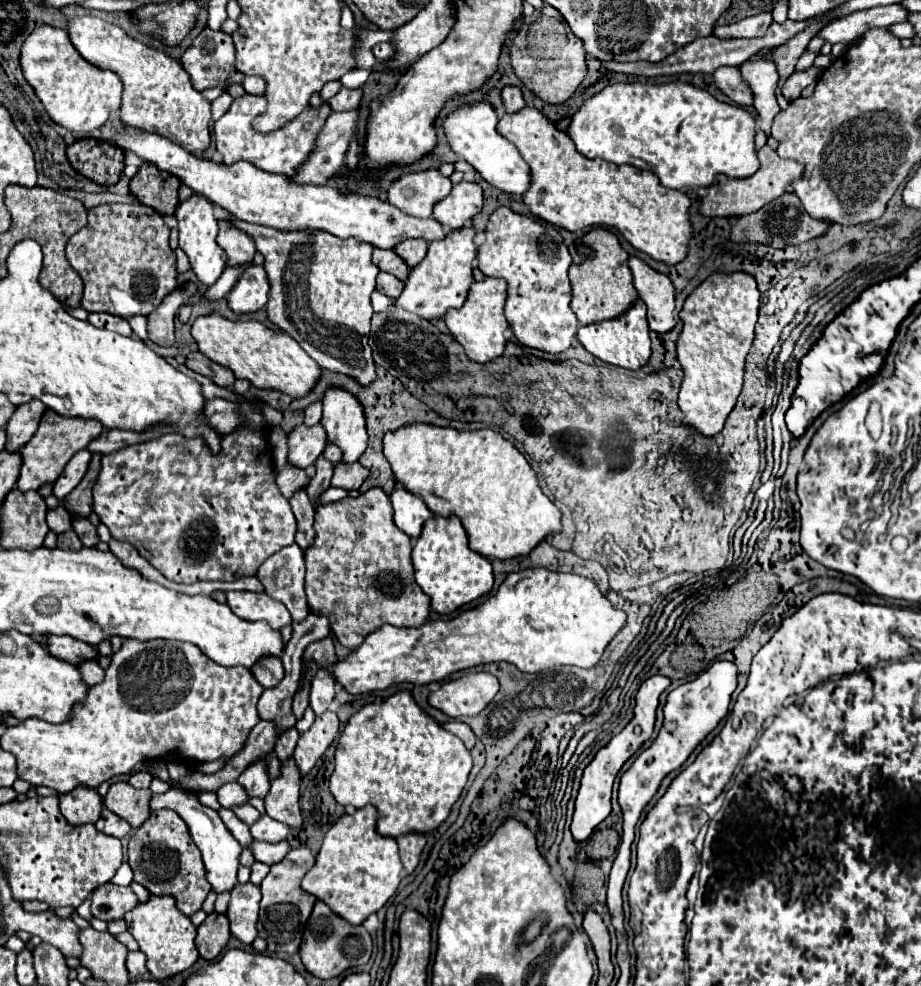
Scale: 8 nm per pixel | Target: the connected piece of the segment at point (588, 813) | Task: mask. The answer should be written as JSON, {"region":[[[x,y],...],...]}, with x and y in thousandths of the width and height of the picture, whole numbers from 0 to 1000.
{"region":[[[708,686],[704,688],[695,700],[691,702],[691,716],[688,716],[688,728],[680,734],[680,738],[669,744],[656,759],[651,759],[645,767],[645,771],[634,779],[634,785],[632,785],[632,797],[630,797],[630,803],[628,803],[628,809],[625,809],[625,822],[623,822],[623,832],[621,832],[621,848],[623,852],[632,854],[636,852],[643,842],[664,824],[664,817],[662,817],[662,809],[664,809],[664,795],[667,795],[667,789],[669,785],[673,783],[673,779],[678,777],[678,773],[708,746],[708,740],[710,740],[710,730],[712,730],[712,718],[714,718],[714,708],[717,704],[725,698],[727,694],[727,688],[723,686]]]}

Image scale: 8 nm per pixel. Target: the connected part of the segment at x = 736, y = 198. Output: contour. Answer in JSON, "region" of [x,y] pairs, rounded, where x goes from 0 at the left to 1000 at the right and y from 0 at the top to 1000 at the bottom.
{"region":[[[830,148],[823,154],[825,160],[825,172],[808,183],[793,183],[793,181],[784,181],[784,189],[773,189],[769,191],[769,199],[762,201],[762,217],[764,219],[808,219],[808,217],[817,217],[821,213],[825,213],[827,209],[832,209],[834,205],[847,201],[849,197],[856,195],[856,189],[871,181],[873,176],[873,168],[862,164],[862,162],[851,162],[843,156],[843,152],[838,152],[836,148]]]}

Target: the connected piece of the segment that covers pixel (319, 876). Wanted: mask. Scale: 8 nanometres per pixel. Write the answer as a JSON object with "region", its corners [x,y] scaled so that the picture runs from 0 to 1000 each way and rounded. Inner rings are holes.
{"region":[[[395,817],[384,826],[374,826],[354,844],[343,876],[328,892],[330,905],[356,917],[365,929],[384,939],[391,939],[402,927],[410,925],[432,903],[436,892],[432,856],[428,850],[417,850],[408,844],[408,828],[410,824],[406,817]]]}

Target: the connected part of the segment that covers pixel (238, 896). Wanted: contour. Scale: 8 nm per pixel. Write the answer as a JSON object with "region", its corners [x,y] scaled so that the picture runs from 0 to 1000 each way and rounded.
{"region":[[[274,895],[256,897],[250,905],[245,931],[250,935],[252,949],[256,949],[265,957],[274,957],[274,961],[278,966],[287,966],[289,955],[281,949],[278,950],[280,917],[282,917],[282,901],[280,899],[276,899]]]}

